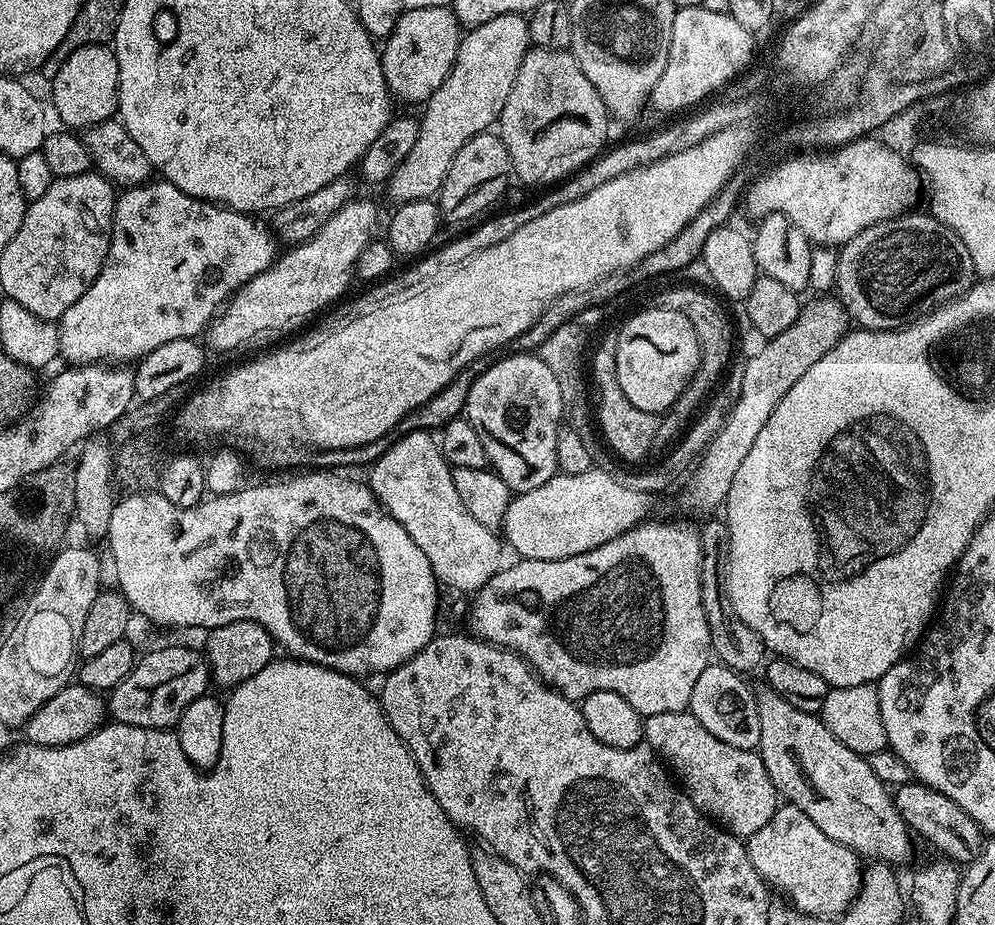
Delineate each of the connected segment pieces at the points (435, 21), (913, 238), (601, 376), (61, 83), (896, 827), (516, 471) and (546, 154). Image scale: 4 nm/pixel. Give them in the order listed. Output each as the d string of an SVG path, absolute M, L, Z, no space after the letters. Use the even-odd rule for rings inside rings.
M451 7L404 8L392 33L383 41L380 65L389 93L397 101L423 105L446 82L462 39L462 25Z
M905 214L870 226L839 249L834 288L835 291L840 291L838 299L845 312L855 323L856 320L860 323L857 325L861 329L869 332L890 332L894 328L907 328L921 316L928 315L949 300L957 299L977 279L978 273L974 270L970 250L962 246L962 238L958 238L954 230L935 220L931 214L912 215Z
M610 334L596 348L592 356L592 380L596 383L595 395L598 397L598 432L604 435L604 440L624 460L640 460L652 444L657 443L656 431L660 426L657 413L638 410L622 394L622 386L618 386L616 373L616 336ZM600 395L600 398L599 398Z
M102 44L82 46L62 62L58 74L51 80L52 104L60 115L61 125L72 130L92 128L104 120L113 119L120 106L118 58L111 47Z
M761 688L756 692L756 705L760 715L758 751L777 793L787 803L798 806L798 810L802 810L802 814L806 814L806 818L810 818L810 822L814 822L814 826L818 826L818 830L826 834L826 838L834 838L834 842L852 849L861 857L872 856L868 858L893 866L906 863L912 856L914 836L902 814L898 814L889 785L883 784L878 774L870 770L865 757L850 750L850 746L842 746L842 742L838 742L838 738L830 734L819 715L790 706L790 702L786 702L786 698L779 696L772 688Z
M511 354L505 360L489 363L486 371L476 377L470 386L466 419L478 430L478 438L482 438L482 446L486 446L486 458L491 471L506 482L506 486L514 494L538 490L550 478L557 475L556 451L558 450L558 434L565 419L561 391L558 390L557 379L553 371L540 360L536 354Z
M532 46L522 58L522 66L518 66L510 98L506 98L506 106L502 106L500 111L498 135L510 154L515 179L520 179L524 184L552 186L585 167L605 151L609 143L608 123L608 107L602 102L598 90L594 90L590 78L582 74L582 66L578 66L571 51Z

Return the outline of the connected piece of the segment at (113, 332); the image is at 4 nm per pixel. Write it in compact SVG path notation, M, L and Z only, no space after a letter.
M163 178L153 179L146 184L139 184L136 188L124 188L116 197L116 213L112 219L112 247L108 249L108 257L90 290L66 310L66 314L60 317L58 327L60 330L60 356L68 359L67 363L72 366L83 366L85 364L99 364L101 362L134 362L141 356L145 356L150 350L162 346L171 340L183 340L185 338L196 338L205 331L212 317L221 311L222 305L226 304L232 293L238 291L250 278L254 278L271 266L278 259L276 244L278 240L275 235L264 224L259 224L255 215L246 212L234 212L218 204L212 204L208 200L195 200L190 194L178 190L170 181Z

